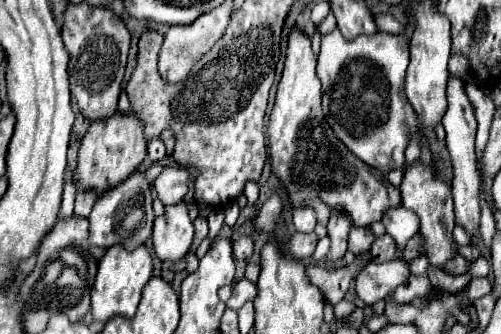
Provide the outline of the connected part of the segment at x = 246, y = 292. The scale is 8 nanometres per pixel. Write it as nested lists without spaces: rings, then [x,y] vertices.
[[[241,278],[239,282],[235,282],[235,286],[233,286],[233,294],[231,294],[231,298],[227,300],[227,308],[231,308],[231,310],[241,310],[241,306],[245,304],[245,302],[253,302],[257,298],[257,288],[255,288],[255,284],[251,282],[251,280],[247,280],[247,278]]]

